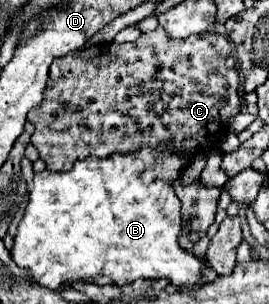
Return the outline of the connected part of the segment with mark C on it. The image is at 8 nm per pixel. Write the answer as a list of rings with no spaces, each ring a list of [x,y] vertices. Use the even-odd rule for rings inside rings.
[[[158,25],[158,29],[142,33],[134,43],[100,43],[54,61],[42,105],[34,107],[28,117],[36,125],[32,143],[48,171],[70,171],[76,161],[90,155],[110,157],[112,153],[134,153],[140,145],[176,141],[176,153],[184,151],[190,157],[180,171],[184,173],[198,153],[218,149],[226,137],[228,129],[224,127],[244,105],[240,85],[242,79],[234,45],[224,35],[210,31],[186,39],[172,39]]]

